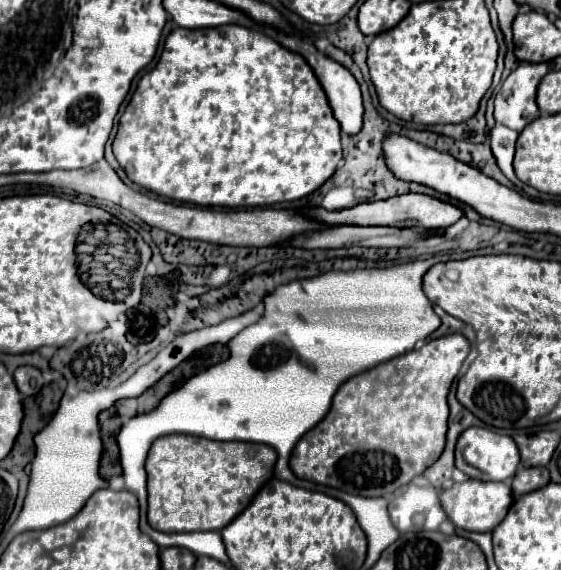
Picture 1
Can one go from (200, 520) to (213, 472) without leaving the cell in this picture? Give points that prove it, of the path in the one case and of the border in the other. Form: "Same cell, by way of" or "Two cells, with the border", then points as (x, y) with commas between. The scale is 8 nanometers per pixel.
Same cell, by way of (195, 510), (192, 485), (202, 477)

